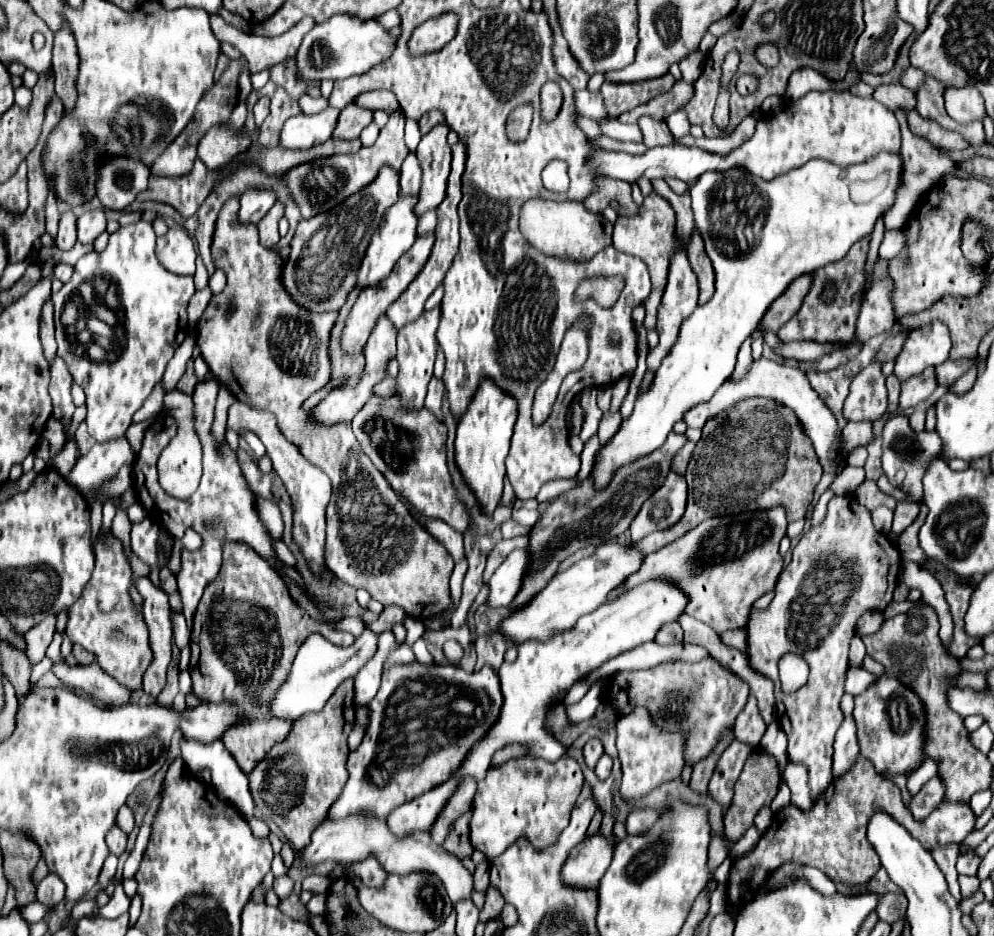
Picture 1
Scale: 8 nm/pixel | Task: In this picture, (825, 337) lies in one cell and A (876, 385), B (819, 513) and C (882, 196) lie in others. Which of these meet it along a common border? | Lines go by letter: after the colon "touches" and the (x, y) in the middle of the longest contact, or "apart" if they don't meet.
A: apart
B: apart
C: touches (841, 257)

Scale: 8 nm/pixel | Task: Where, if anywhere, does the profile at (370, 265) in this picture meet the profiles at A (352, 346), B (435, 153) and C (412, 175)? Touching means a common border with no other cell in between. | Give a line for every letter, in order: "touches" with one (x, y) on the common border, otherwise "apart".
A: touches (392, 266)
B: touches (415, 207)
C: touches (408, 195)

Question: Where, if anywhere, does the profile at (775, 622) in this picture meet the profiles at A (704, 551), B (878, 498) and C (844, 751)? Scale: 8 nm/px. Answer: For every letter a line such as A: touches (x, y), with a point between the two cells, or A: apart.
A: touches (777, 580)
B: touches (862, 503)
C: touches (833, 748)

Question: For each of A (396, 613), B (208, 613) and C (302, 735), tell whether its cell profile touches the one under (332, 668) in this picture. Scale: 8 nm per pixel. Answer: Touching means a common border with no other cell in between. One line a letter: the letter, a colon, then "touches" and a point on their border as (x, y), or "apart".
A: touches (371, 631)
B: touches (297, 651)
C: touches (325, 703)

